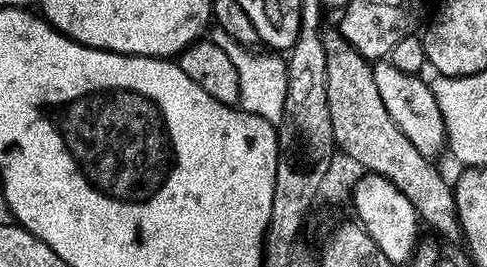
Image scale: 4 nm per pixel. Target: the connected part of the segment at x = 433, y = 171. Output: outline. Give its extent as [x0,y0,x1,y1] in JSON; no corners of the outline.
[323,28,463,242]

